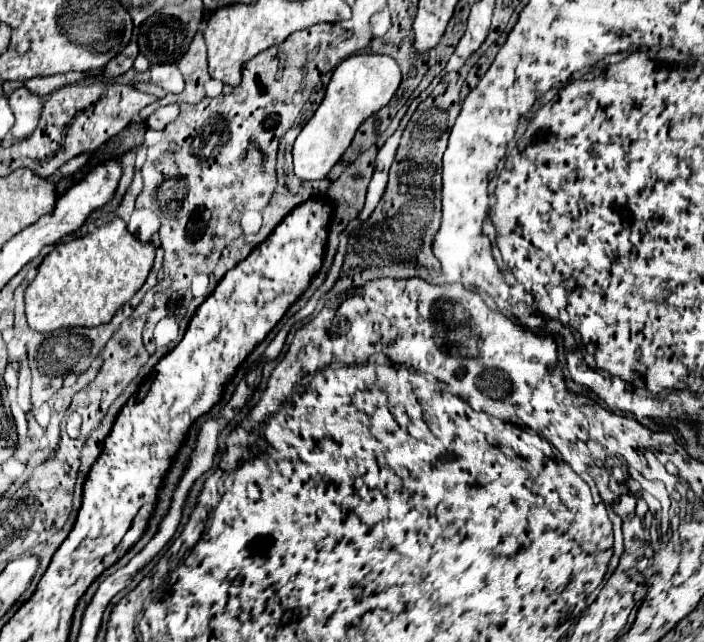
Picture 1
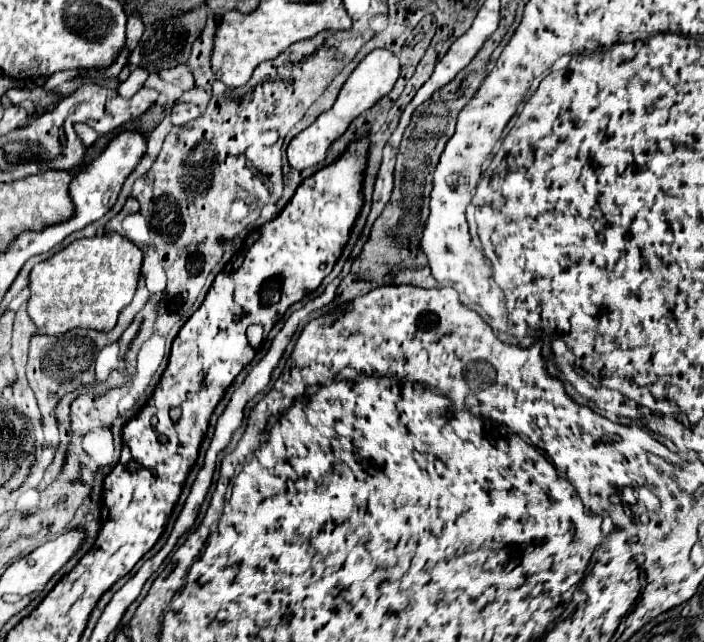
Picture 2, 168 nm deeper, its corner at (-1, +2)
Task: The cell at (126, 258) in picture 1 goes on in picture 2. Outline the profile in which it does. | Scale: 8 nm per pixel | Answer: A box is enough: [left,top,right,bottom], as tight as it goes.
[27,234,143,334]

